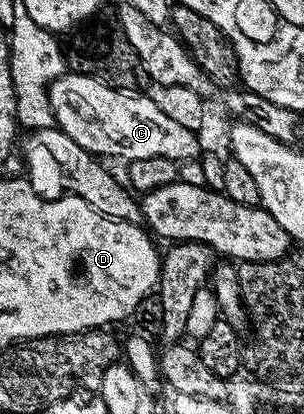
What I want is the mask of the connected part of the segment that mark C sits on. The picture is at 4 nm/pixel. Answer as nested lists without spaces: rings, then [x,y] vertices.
[[[73,72],[63,74],[55,82],[50,83],[48,89],[50,111],[54,114],[57,129],[62,130],[72,140],[76,140],[80,148],[95,156],[107,154],[110,158],[126,158],[127,163],[160,156],[181,164],[197,159],[198,153],[202,150],[201,144],[198,143],[199,135],[181,124],[176,124],[176,120],[171,120],[164,112],[160,112],[157,101],[153,97],[145,98],[145,93],[117,90],[92,76]]]

